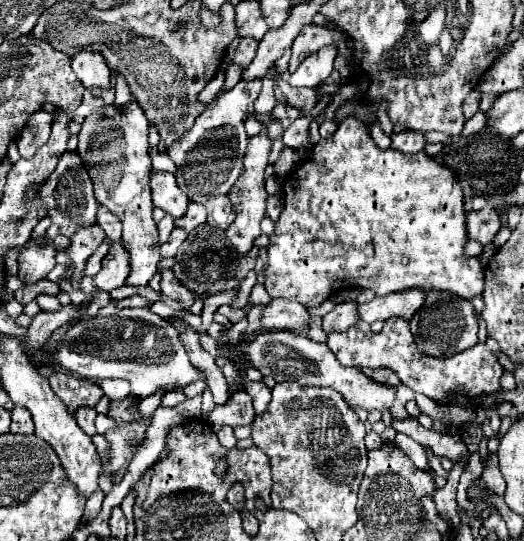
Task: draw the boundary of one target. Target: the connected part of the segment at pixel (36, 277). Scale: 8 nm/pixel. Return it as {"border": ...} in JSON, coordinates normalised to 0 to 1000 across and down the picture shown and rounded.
{"border":[[[78,436],[71,444],[55,444],[48,462],[36,473],[36,506],[32,514],[48,529],[63,529],[82,518],[105,492],[105,455],[94,440]]]}

